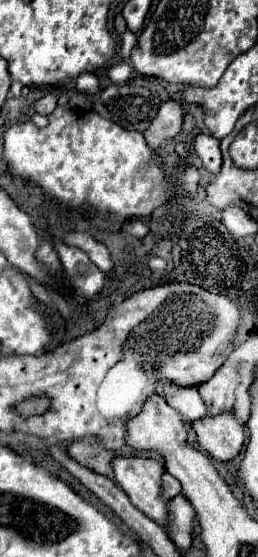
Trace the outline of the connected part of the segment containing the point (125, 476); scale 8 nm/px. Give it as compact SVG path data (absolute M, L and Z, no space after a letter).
M115 457L111 461L119 487L129 495L131 503L149 519L165 525L167 499L161 497L163 461L143 457Z

